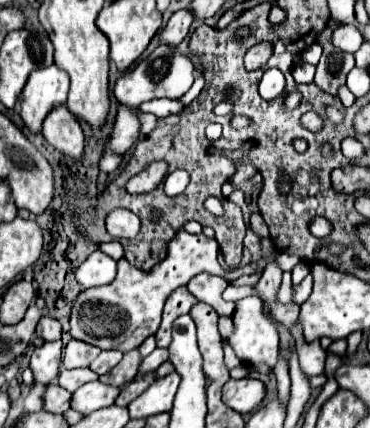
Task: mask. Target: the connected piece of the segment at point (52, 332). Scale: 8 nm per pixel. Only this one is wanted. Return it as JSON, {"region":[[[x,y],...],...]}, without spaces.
{"region":[[[43,316],[37,324],[37,336],[43,338],[45,342],[53,342],[61,338],[61,324],[55,318],[47,318]]]}

